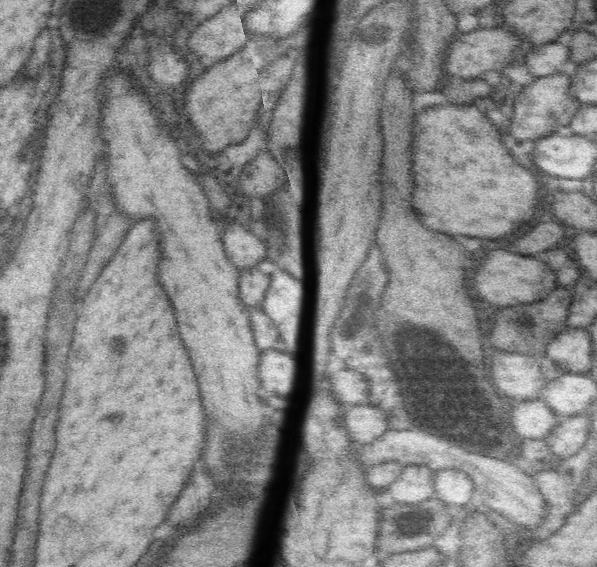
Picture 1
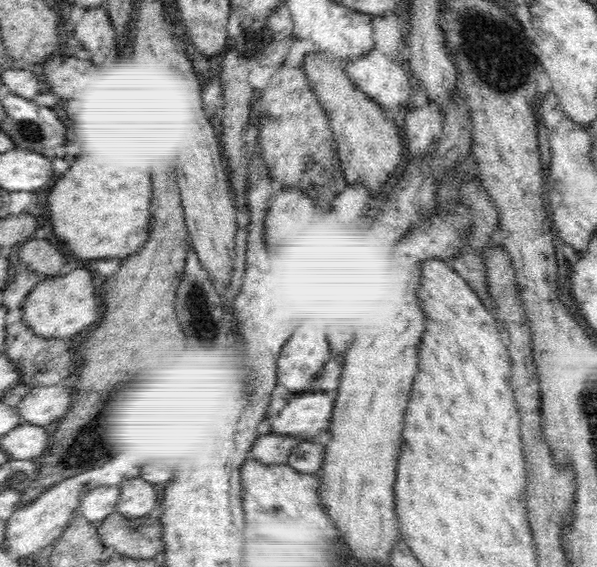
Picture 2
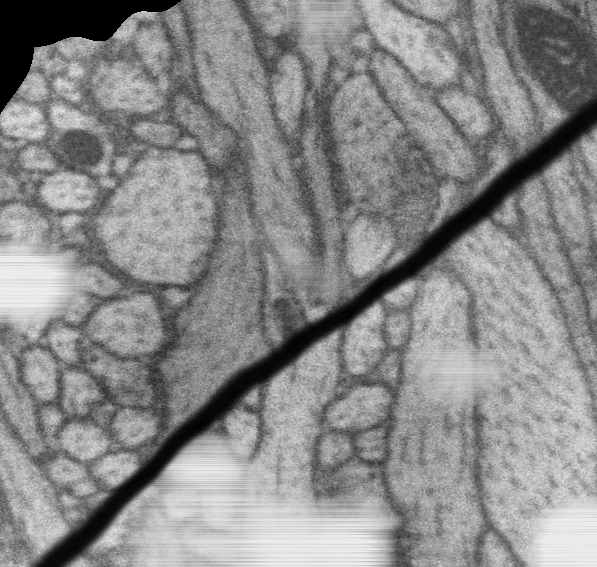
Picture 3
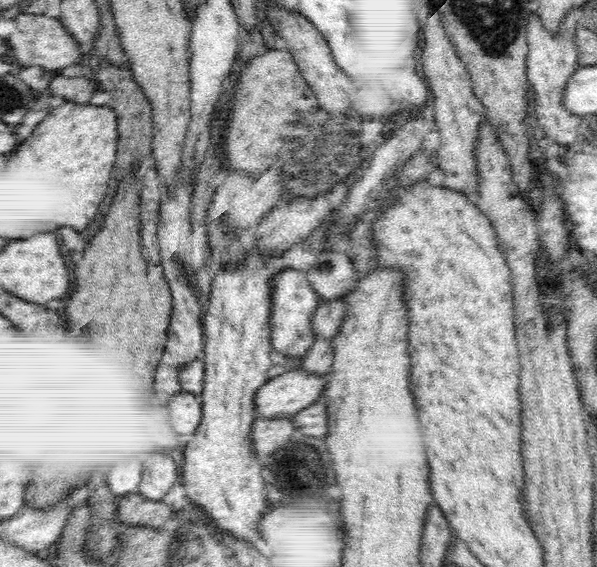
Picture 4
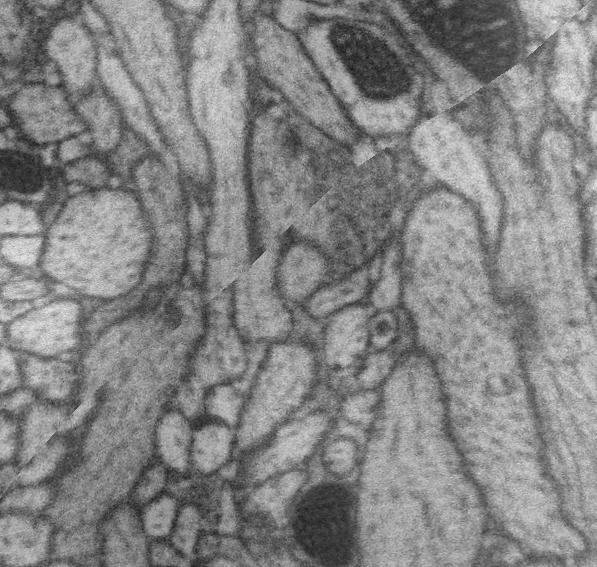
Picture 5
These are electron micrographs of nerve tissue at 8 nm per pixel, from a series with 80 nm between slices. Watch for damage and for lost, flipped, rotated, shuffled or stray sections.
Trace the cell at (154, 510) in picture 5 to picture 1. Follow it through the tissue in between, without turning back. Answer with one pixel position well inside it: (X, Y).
(453, 488)

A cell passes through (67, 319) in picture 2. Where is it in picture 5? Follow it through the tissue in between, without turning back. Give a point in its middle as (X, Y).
(54, 329)

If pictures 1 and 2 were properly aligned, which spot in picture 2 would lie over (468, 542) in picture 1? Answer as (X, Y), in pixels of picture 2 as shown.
(89, 556)

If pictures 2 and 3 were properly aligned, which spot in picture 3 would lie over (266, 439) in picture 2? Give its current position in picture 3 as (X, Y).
(337, 431)

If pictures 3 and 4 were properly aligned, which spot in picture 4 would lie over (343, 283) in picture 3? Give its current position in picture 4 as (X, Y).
(232, 217)

